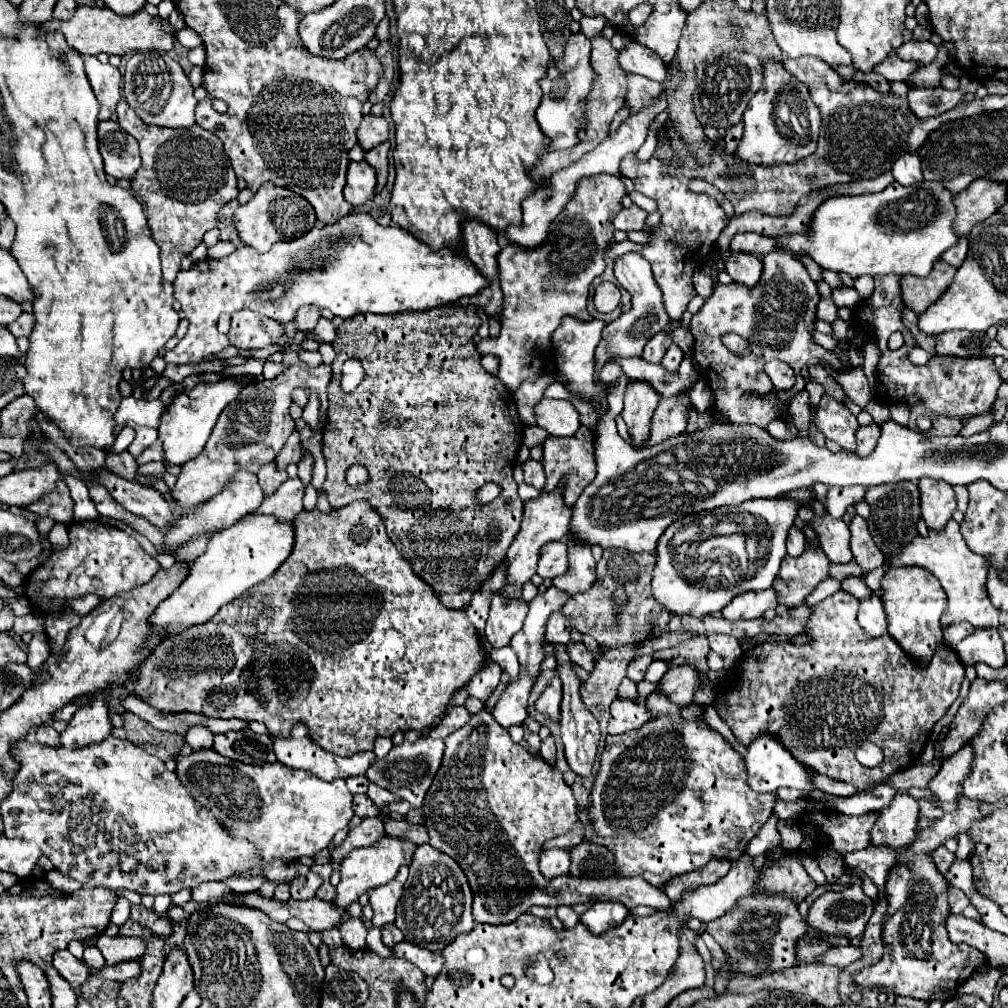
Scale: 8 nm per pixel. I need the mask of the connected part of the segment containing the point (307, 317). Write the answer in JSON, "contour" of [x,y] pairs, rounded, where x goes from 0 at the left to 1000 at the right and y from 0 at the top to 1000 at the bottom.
{"contour":[[[302,304],[302,306],[298,306],[298,308],[294,310],[294,315],[292,315],[294,325],[300,327],[300,329],[310,329],[310,327],[313,325],[317,313],[319,313],[319,312],[317,312],[317,306]]]}

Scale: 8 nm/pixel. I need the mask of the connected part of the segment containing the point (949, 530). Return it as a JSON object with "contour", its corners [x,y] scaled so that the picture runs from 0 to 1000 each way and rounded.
{"contour":[[[942,516],[935,528],[921,530],[919,534],[909,534],[901,542],[895,544],[895,548],[881,556],[885,562],[915,562],[921,567],[925,567],[937,587],[940,589],[940,603],[935,611],[935,621],[960,615],[967,623],[990,623],[991,605],[982,599],[982,593],[978,589],[978,571],[982,567],[982,556],[978,552],[968,552],[956,538],[952,530],[952,522],[948,516]]]}

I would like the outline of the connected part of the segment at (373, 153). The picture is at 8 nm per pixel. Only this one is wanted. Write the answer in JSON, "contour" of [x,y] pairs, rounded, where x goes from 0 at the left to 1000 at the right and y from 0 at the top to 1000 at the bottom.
{"contour":[[[379,141],[373,147],[365,149],[361,159],[373,169],[375,175],[375,190],[379,188],[379,185],[383,183],[383,175],[385,175],[385,151],[387,151],[387,141]]]}

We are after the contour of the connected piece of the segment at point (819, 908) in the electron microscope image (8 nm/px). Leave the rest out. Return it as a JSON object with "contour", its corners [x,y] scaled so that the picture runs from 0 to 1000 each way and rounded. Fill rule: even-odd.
{"contour":[[[853,875],[841,881],[817,885],[802,903],[802,917],[823,929],[849,931],[857,925],[867,903],[865,891],[853,883]]]}

